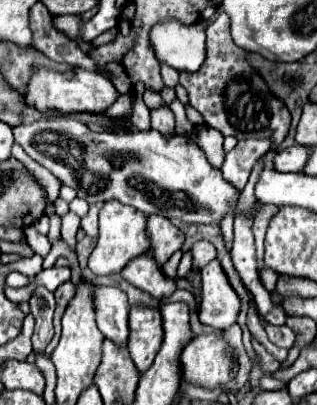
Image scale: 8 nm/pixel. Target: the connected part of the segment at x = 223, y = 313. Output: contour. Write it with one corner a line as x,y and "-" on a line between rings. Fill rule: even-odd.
218,259
202,269
202,309
200,321
212,329
228,329
240,313
240,297
230,285

